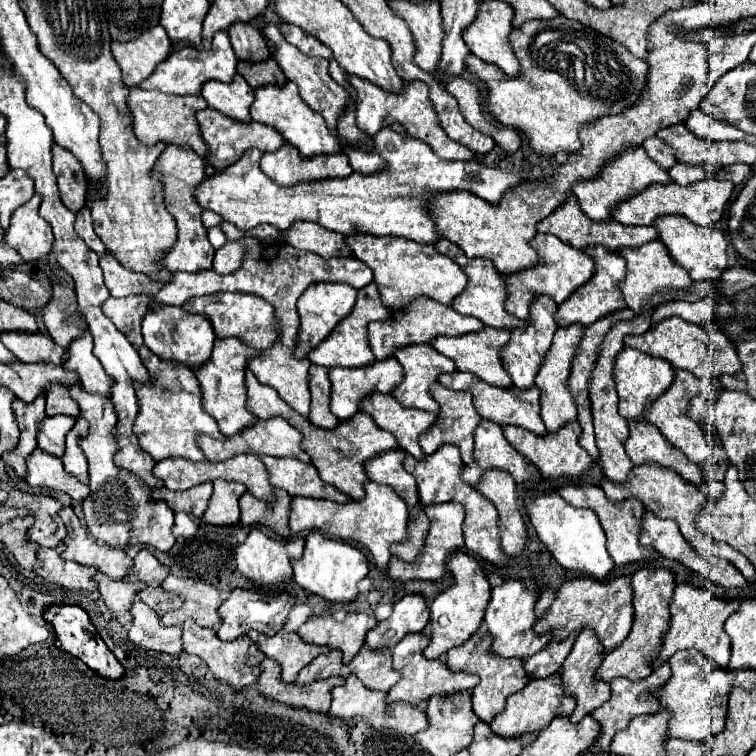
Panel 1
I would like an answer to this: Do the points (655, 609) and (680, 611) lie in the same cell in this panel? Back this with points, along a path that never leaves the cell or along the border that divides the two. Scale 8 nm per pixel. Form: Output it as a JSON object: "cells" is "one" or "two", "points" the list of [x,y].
{"cells":"two","points":[[652,670],[649,663],[652,662],[656,650],[659,650],[661,639],[664,637],[664,630],[668,629],[668,606],[671,604],[675,589]]}

